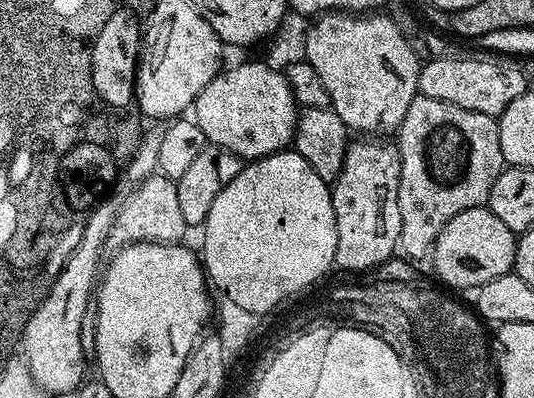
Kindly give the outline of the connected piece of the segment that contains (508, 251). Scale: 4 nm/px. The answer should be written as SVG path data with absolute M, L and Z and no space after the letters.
M487 207L459 211L459 215L455 215L455 219L451 219L451 223L447 223L447 227L443 227L443 231L439 231L437 242L431 250L433 269L443 284L450 285L453 289L476 291L483 283L491 283L491 279L499 279L499 275L513 269L517 239L518 234L513 233L511 227L503 224Z

